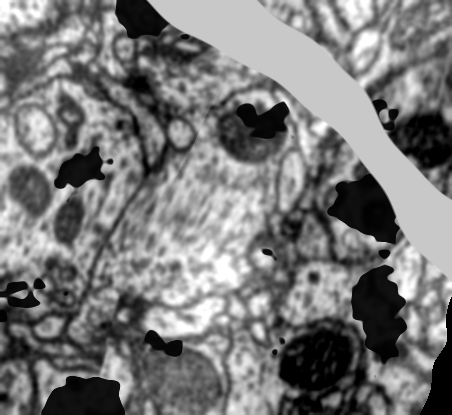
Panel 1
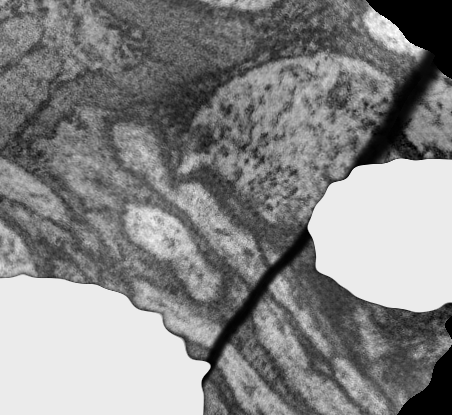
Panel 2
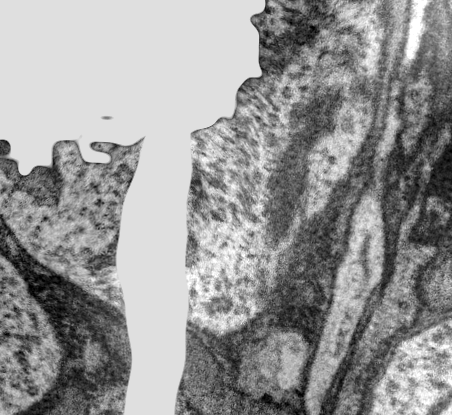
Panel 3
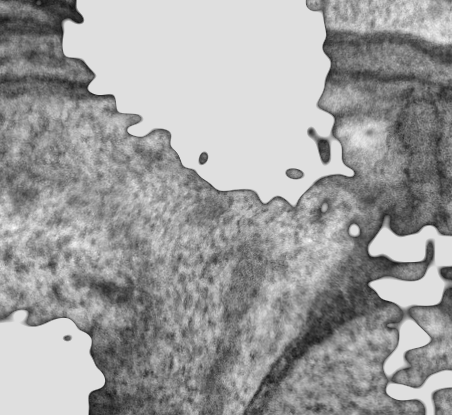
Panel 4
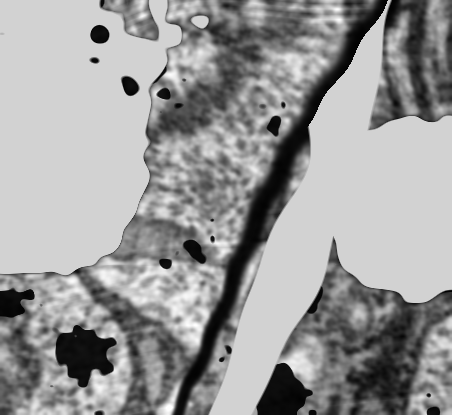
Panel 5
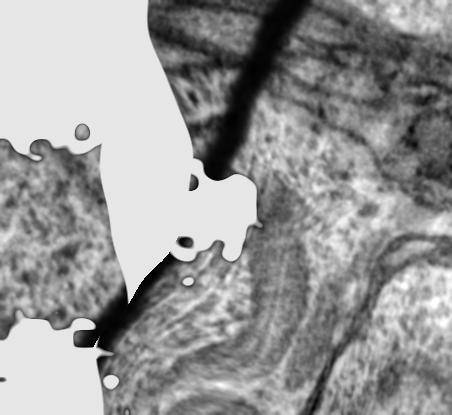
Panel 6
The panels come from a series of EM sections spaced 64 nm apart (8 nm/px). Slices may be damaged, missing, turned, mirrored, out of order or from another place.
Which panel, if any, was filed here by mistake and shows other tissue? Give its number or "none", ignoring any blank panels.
1

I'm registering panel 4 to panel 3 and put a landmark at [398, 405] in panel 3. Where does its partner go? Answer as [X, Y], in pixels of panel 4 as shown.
[373, 3]

